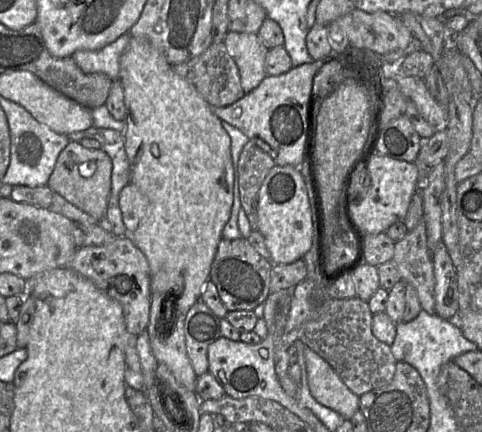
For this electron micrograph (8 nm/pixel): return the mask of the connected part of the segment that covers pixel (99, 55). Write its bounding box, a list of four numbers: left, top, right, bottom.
[71,34,130,80]

